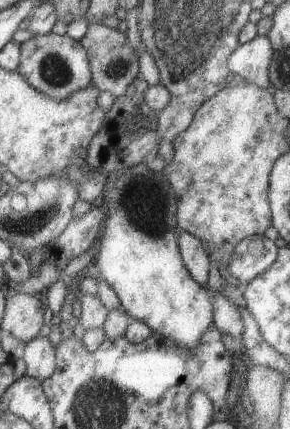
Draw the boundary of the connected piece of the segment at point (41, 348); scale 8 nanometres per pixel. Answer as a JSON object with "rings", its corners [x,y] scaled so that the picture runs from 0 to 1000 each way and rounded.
{"rings":[[[121,786],[100,793],[79,816],[76,837],[86,844],[86,874],[128,881],[134,888],[169,879],[190,860],[190,816],[169,802],[162,786]]]}

